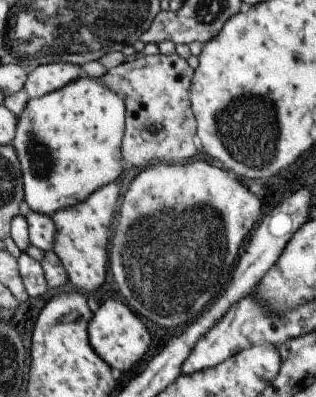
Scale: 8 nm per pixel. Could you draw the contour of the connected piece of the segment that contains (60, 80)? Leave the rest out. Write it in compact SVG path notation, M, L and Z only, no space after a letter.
M51 63L39 65L28 72L22 90L29 99L36 99L48 92L63 88L83 75L80 65Z

